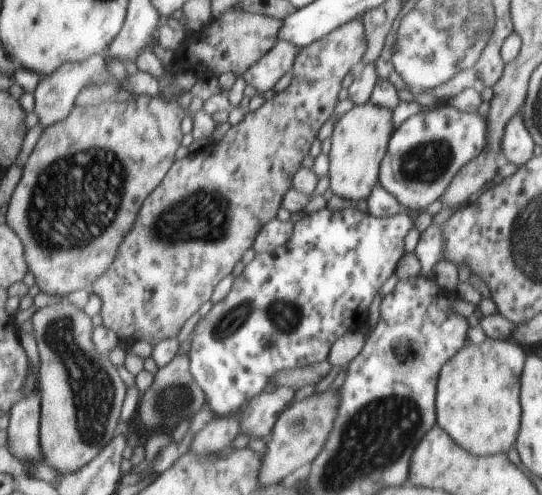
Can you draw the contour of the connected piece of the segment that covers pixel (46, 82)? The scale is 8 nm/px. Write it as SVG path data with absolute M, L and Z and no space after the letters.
M102 54L101 56L93 56L83 63L69 62L60 67L59 71L53 72L53 75L42 77L37 91L33 94L35 97L34 113L38 116L38 125L41 124L44 128L48 128L67 119L76 107L76 97L80 95L80 91L86 85L117 82L116 77L106 71L104 59L105 55Z

